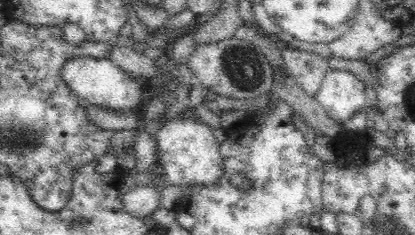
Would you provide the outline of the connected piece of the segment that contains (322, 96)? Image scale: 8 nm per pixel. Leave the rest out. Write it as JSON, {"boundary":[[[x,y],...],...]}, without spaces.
{"boundary":[[[330,68],[314,98],[333,120],[345,122],[366,107],[365,88],[353,73]]]}

